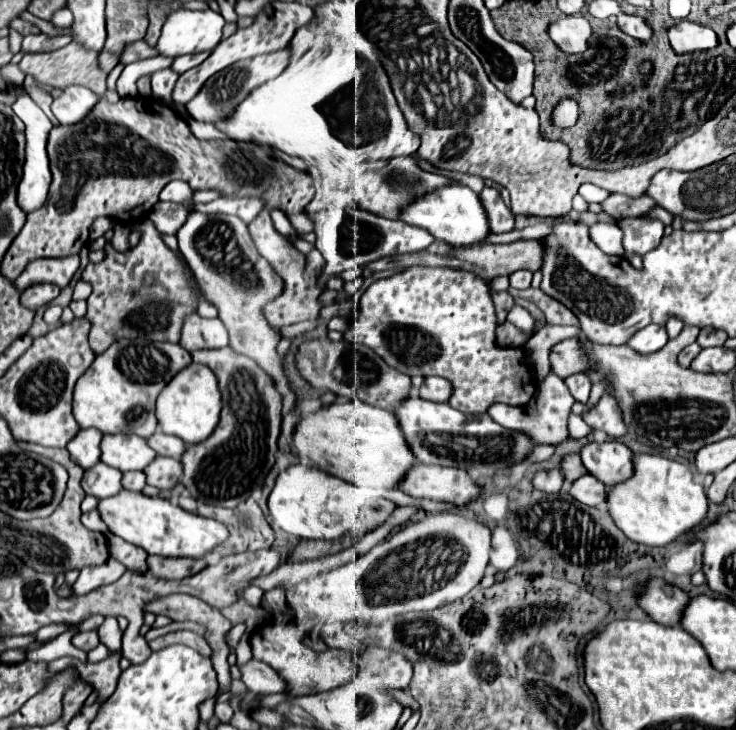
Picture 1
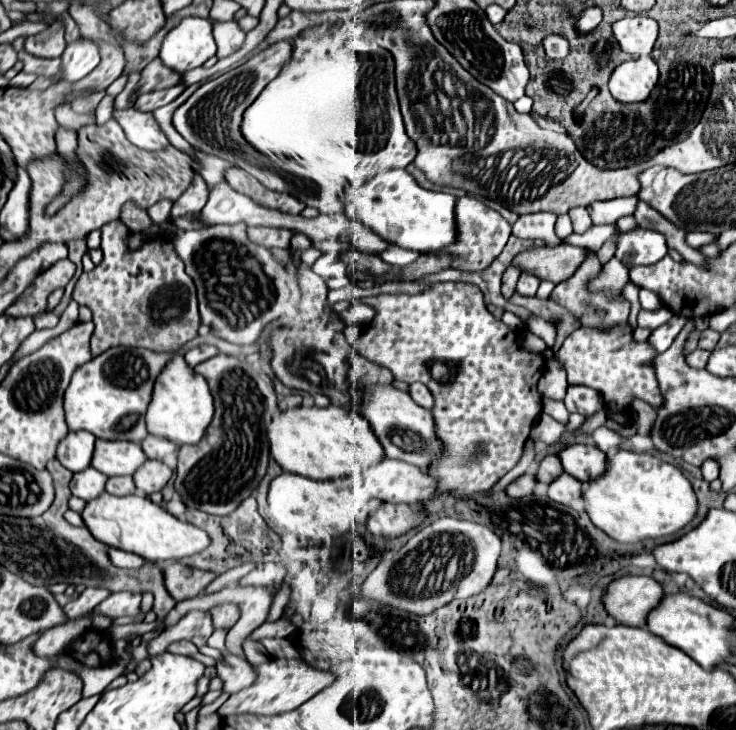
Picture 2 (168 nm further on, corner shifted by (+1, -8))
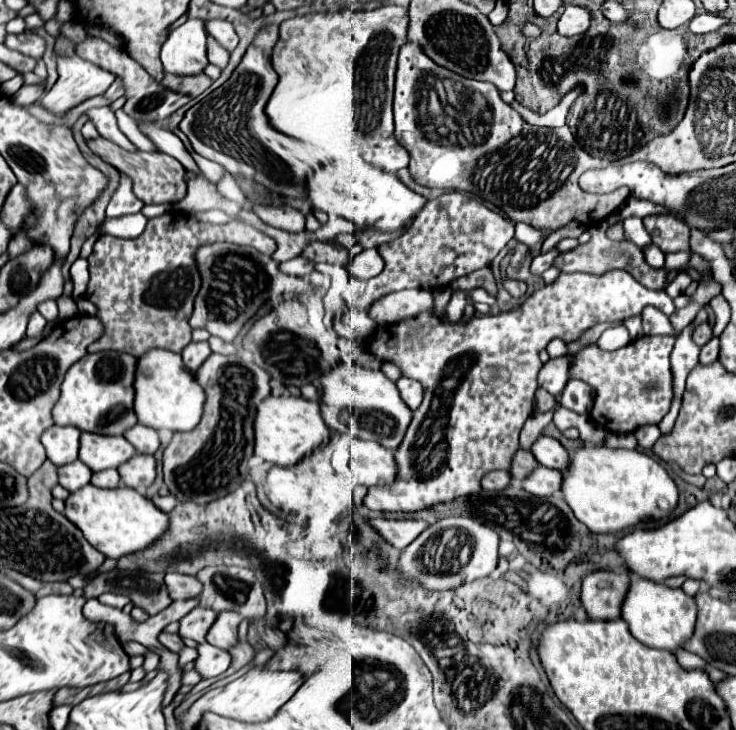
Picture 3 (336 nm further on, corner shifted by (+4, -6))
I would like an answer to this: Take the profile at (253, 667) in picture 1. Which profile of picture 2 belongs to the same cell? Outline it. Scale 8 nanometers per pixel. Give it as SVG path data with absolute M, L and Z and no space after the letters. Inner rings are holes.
M226 654L222 660L218 660L218 676L224 680L224 692L236 694L256 682L256 670L254 666L238 658L234 654Z

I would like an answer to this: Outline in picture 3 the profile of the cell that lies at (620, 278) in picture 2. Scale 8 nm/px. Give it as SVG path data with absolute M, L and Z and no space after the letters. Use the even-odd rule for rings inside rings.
M613 270L613 272L607 272L605 276L589 276L589 274L581 274L581 272L575 272L575 274L561 274L553 284L545 284L541 288L537 288L531 298L527 298L519 308L513 308L509 312L501 312L497 316L493 314L487 314L487 316L475 316L471 318L467 324L449 324L445 320L445 306L451 298L451 288L445 288L441 292L433 292L435 296L435 308L429 310L429 312L423 312L415 318L407 318L407 320L401 320L393 326L387 326L387 328L379 328L375 338L369 342L369 350L373 352L373 356L377 356L377 360L381 362L393 362L397 364L401 370L403 370L403 376L407 378L413 378L417 382L421 382L423 390L427 392L427 402L421 402L421 406L413 412L413 420L405 432L405 438L403 442L399 444L399 448L395 450L395 462L397 462L397 478L391 482L391 484L385 484L385 486L379 486L379 488L369 488L367 496L365 496L365 506L369 510L379 510L379 512L417 512L421 508L429 508L433 504L439 504L439 502L449 502L449 500L455 500L459 496L469 496L469 494L477 494L481 490L479 482L481 482L481 476L489 470L509 470L509 464L511 464L511 458L513 458L513 452L517 452L519 448L519 432L525 424L525 420L529 418L529 414L533 412L533 404L535 404L535 392L537 392L537 374L541 370L541 360L539 360L539 352L547 348L547 344L553 340L553 338L561 338L563 342L573 342L577 340L583 332L591 330L595 324L601 324L601 322L607 322L607 324L617 324L617 322L623 322L635 314L639 314L645 306L655 306L657 310L661 310L663 314L671 316L675 312L675 306L673 306L673 300L661 290L661 292L655 292L655 290L649 290L645 286L641 286L637 280L633 280L633 276L629 276L629 272L621 272L621 270Z

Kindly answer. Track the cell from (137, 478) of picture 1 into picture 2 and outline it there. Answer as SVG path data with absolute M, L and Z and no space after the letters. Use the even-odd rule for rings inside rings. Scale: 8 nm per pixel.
M112 476L106 482L106 492L114 496L128 496L128 494L136 494L138 490L132 476Z

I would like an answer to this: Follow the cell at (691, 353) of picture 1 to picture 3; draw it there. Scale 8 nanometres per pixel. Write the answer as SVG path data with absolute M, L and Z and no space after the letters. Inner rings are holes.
M711 338L699 354L699 362L701 364L713 364L719 358L719 338Z

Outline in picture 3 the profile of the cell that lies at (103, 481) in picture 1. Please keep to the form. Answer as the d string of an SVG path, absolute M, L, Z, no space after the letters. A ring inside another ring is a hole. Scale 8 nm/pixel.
M75 460L75 462L69 462L69 464L65 464L65 466L59 466L59 468L57 468L57 476L59 476L59 484L61 484L63 488L67 488L69 492L75 492L75 490L79 490L81 486L89 484L91 470L89 470L83 462Z

